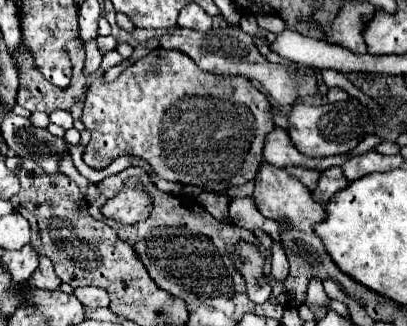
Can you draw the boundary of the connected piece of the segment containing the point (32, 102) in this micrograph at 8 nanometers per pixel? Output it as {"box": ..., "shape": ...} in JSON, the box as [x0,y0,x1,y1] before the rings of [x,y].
{"box":[17,40,87,114],"shape":[[[79,40],[69,42],[69,44],[67,44],[67,52],[69,52],[69,58],[71,58],[71,62],[73,62],[73,78],[71,78],[69,88],[61,90],[61,88],[57,88],[57,86],[45,82],[45,78],[37,72],[35,64],[33,64],[33,56],[31,56],[29,50],[25,48],[25,44],[21,42],[19,54],[17,54],[17,62],[19,62],[19,66],[21,66],[21,76],[19,76],[21,84],[19,84],[19,92],[17,92],[17,104],[21,104],[23,108],[27,108],[27,110],[31,110],[31,112],[41,110],[41,112],[51,114],[51,112],[55,112],[55,110],[67,110],[67,108],[71,108],[71,104],[75,104],[75,102],[79,100],[79,96],[85,92],[83,88],[85,88],[85,84],[87,84],[87,76],[83,74],[83,62],[85,62],[83,42],[79,42]]]}

